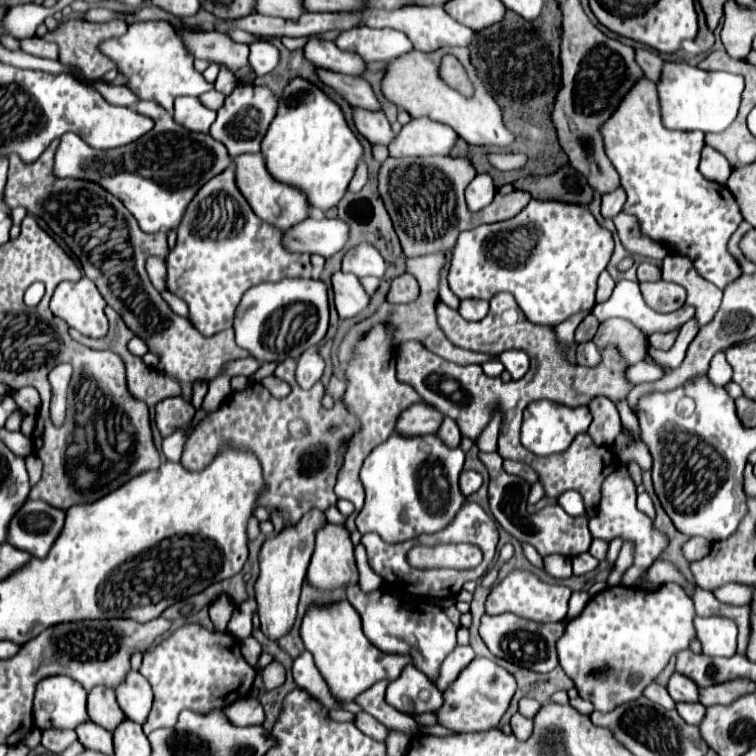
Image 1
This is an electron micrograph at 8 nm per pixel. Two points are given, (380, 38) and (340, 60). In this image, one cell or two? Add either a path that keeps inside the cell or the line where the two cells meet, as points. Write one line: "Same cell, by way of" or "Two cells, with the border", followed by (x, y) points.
Two cells, with the border (335, 41), (336, 45), (340, 49), (358, 53), (358, 55), (360, 57), (363, 57), (365, 59), (365, 62), (368, 63)

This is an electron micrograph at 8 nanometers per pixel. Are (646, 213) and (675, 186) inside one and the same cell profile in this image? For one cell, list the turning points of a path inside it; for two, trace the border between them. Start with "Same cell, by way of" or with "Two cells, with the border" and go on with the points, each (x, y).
Same cell, by way of (653, 209)

